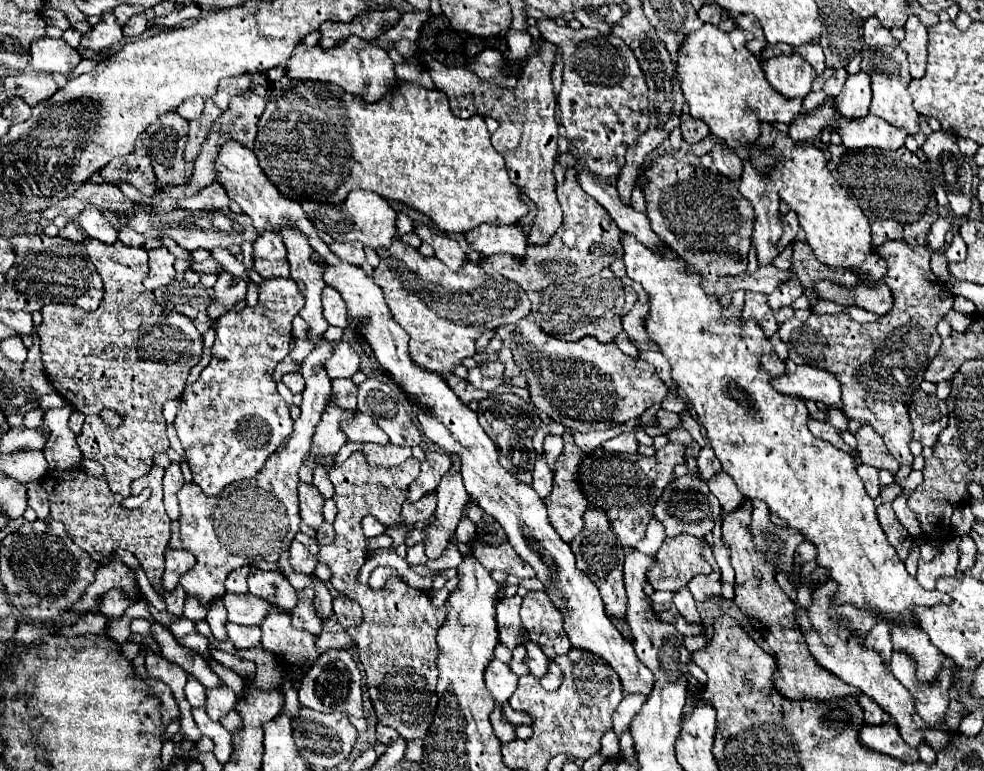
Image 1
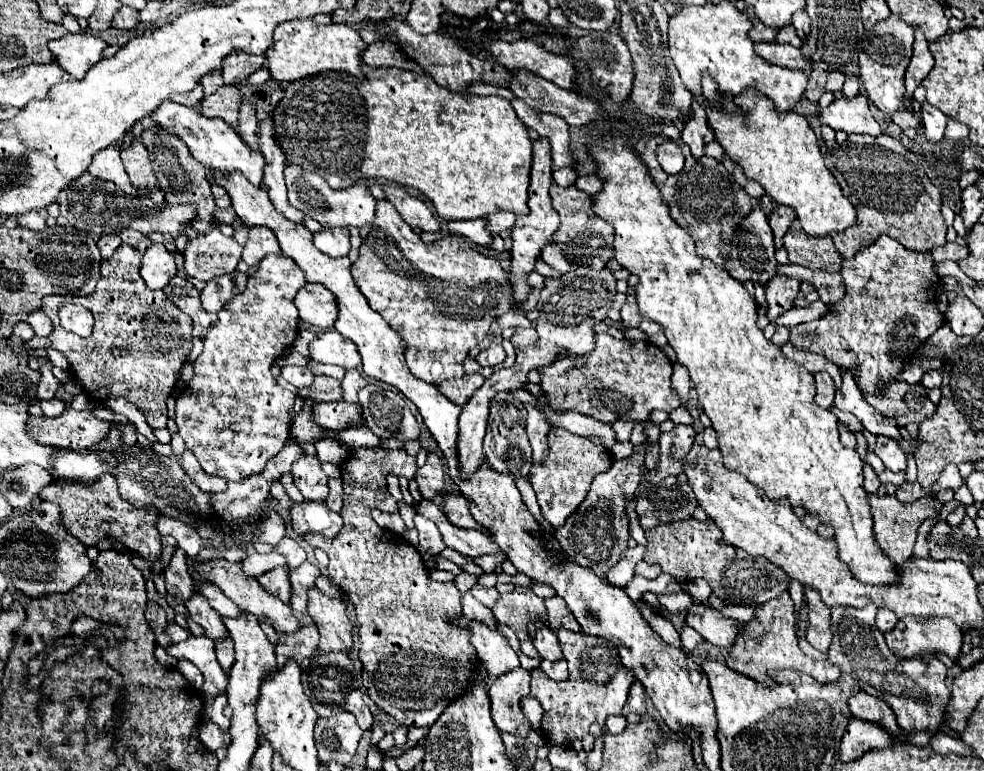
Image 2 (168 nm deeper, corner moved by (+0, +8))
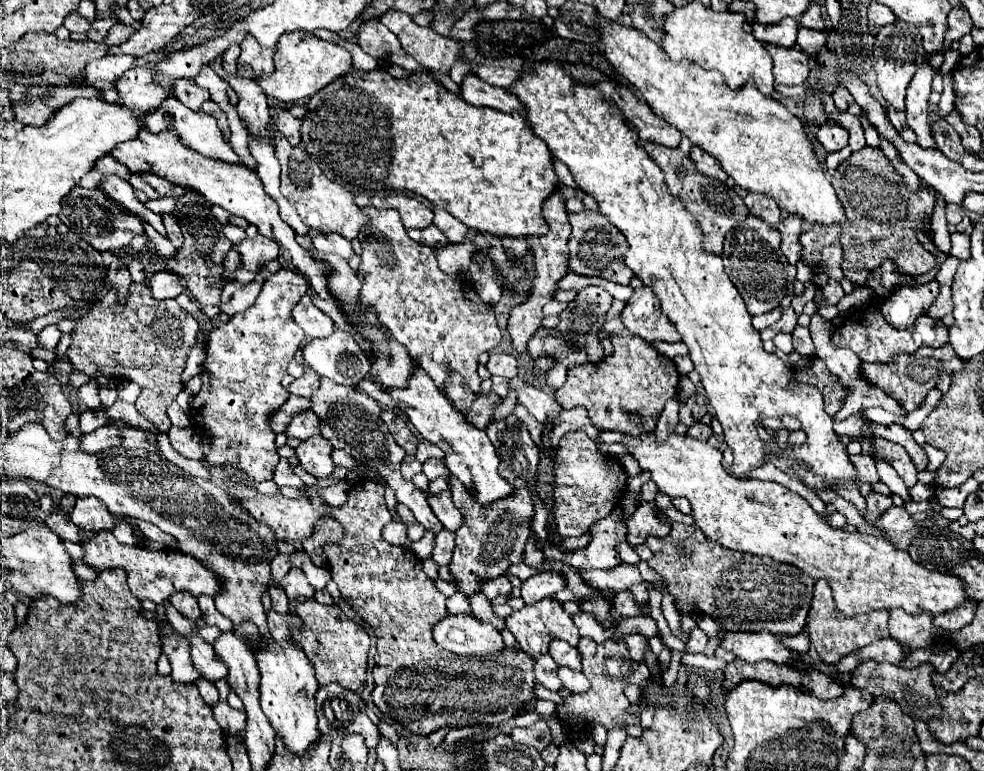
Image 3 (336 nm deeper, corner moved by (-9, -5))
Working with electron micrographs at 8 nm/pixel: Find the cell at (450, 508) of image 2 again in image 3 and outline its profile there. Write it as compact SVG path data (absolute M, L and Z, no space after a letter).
M456 477L450 479L450 485L454 495L454 505L464 515L464 523L454 531L456 547L454 547L454 557L450 561L450 573L456 579L456 587L462 593L470 595L480 589L478 579L500 577L506 573L512 561L520 561L524 543L528 539L528 521L532 519L532 497L528 489L522 487L516 489L510 499L502 499L490 507L482 507Z

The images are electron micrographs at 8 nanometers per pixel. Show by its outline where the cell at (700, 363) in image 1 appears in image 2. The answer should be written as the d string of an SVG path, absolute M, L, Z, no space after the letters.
M605 134L587 140L587 148L597 164L595 176L603 180L603 188L593 194L591 210L615 228L615 260L639 278L639 312L663 326L667 342L677 352L679 364L689 370L699 406L711 418L717 432L723 466L743 474L753 486L761 488L767 498L787 498L791 506L803 506L809 514L819 516L823 524L831 524L835 528L839 558L851 568L855 578L867 584L895 584L899 578L895 566L883 550L875 546L871 534L871 514L863 488L863 462L855 450L839 442L837 416L813 402L815 376L789 360L779 346L763 336L757 328L755 300L747 294L743 284L735 282L721 266L697 256L693 238L671 218L663 194L649 176L645 162L633 152L629 140Z

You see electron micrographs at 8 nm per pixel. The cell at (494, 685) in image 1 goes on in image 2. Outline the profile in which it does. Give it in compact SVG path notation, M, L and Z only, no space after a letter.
M459 616L453 620L457 628L469 628L471 630L471 644L475 646L479 658L487 666L489 678L499 678L501 674L515 670L519 666L519 656L509 646L509 640L497 632L487 628L483 622L469 620L467 616Z

